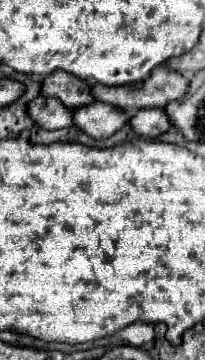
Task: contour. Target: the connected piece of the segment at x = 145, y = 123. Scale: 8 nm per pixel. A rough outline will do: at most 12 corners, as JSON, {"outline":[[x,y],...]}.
{"outline":[[139,110],[129,126],[157,138],[171,128],[165,110]]}

